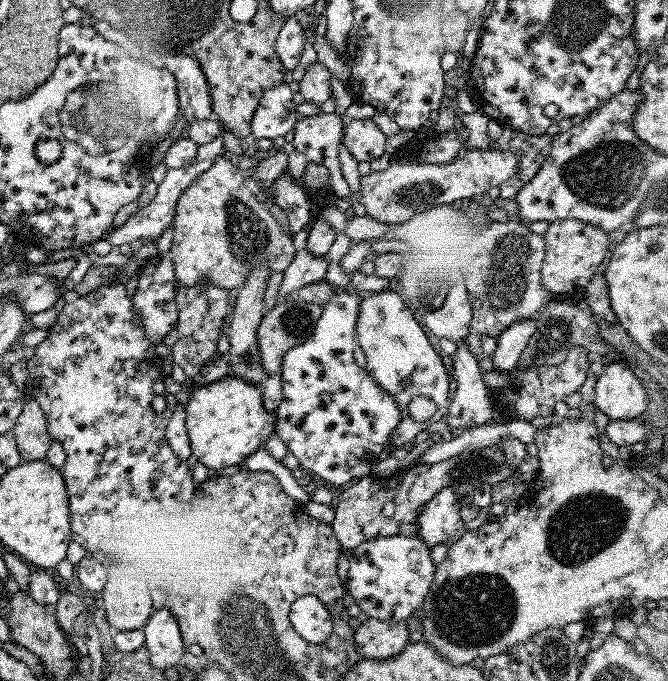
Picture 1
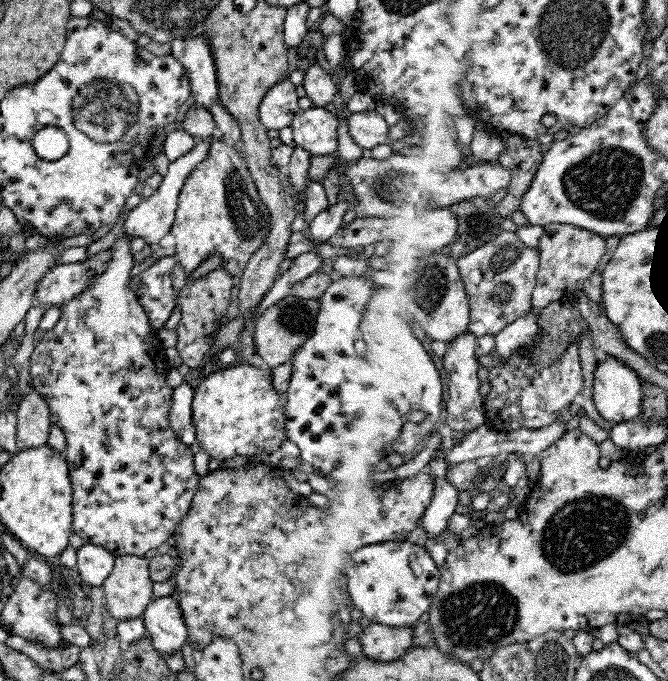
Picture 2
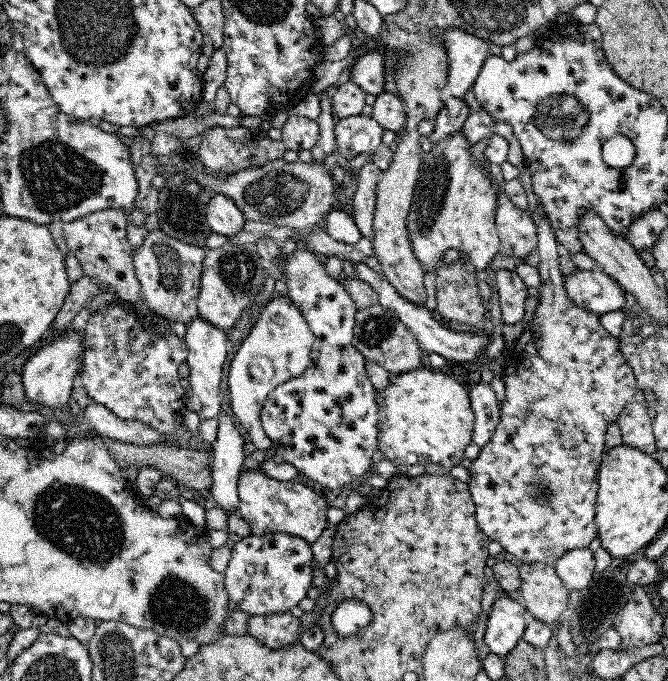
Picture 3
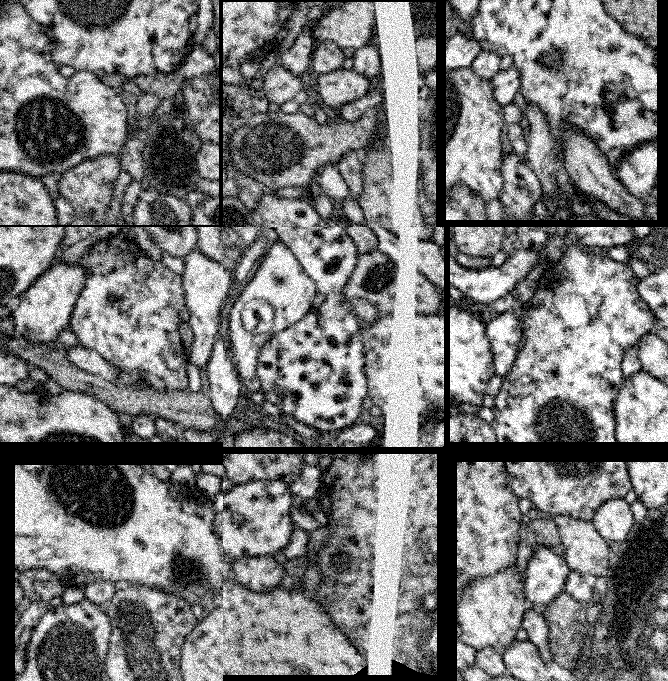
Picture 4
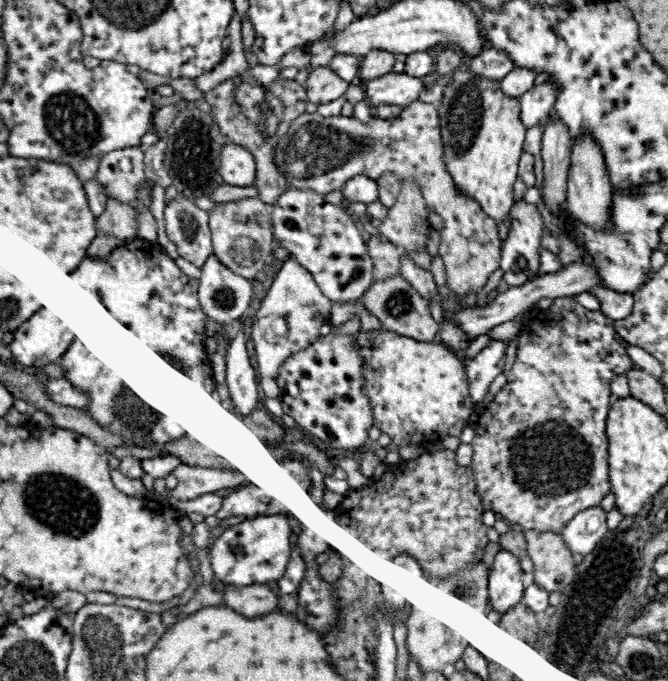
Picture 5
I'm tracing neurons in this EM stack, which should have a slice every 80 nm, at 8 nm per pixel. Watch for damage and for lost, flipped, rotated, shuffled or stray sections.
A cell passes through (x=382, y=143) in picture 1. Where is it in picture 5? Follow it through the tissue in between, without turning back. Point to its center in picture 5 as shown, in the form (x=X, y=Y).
(x=322, y=86)

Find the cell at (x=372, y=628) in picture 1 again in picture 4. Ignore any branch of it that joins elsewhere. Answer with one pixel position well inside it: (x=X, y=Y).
(x=258, y=574)

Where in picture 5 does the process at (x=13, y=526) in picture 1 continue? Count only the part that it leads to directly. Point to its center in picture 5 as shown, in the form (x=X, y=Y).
(x=643, y=448)

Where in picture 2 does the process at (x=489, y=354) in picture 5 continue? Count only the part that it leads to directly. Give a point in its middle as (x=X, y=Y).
(x=181, y=414)

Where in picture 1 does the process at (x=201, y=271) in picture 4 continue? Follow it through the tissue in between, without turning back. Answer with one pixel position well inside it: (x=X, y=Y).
(x=472, y=405)

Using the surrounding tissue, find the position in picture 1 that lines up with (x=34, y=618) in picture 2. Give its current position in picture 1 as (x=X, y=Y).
(x=32, y=626)

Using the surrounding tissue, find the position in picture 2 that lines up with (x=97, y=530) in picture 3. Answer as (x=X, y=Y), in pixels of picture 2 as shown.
(x=568, y=538)

